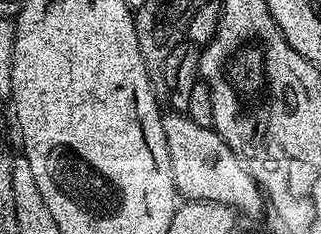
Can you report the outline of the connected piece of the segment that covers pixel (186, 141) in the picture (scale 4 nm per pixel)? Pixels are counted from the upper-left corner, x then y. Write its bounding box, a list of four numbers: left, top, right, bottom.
[162,110,264,217]

